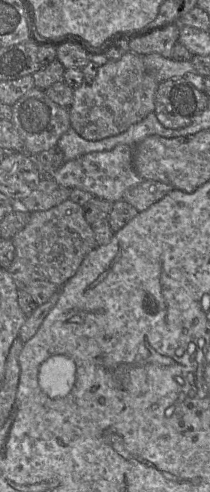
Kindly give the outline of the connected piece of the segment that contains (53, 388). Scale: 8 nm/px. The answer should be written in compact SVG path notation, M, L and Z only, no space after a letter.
M54 355L40 366L38 383L43 393L49 398L66 397L76 380L76 365L65 355Z

